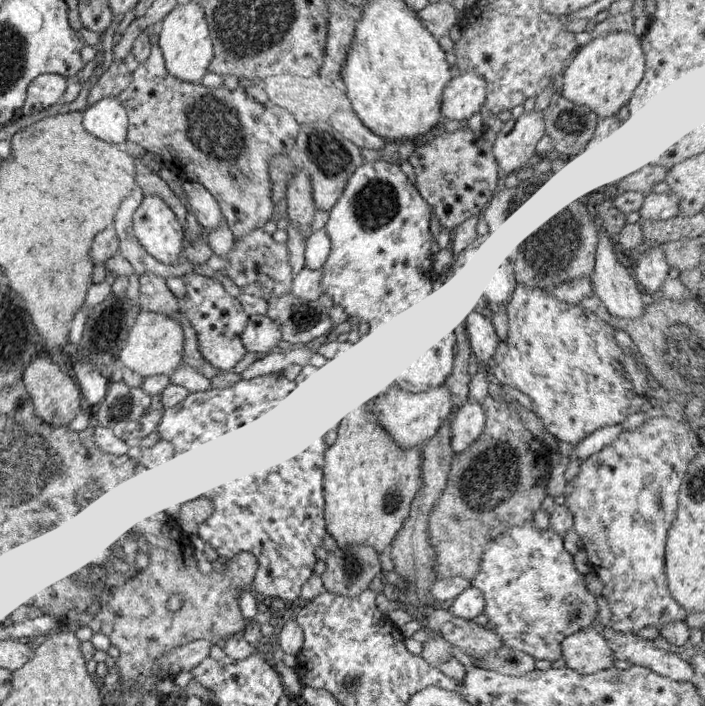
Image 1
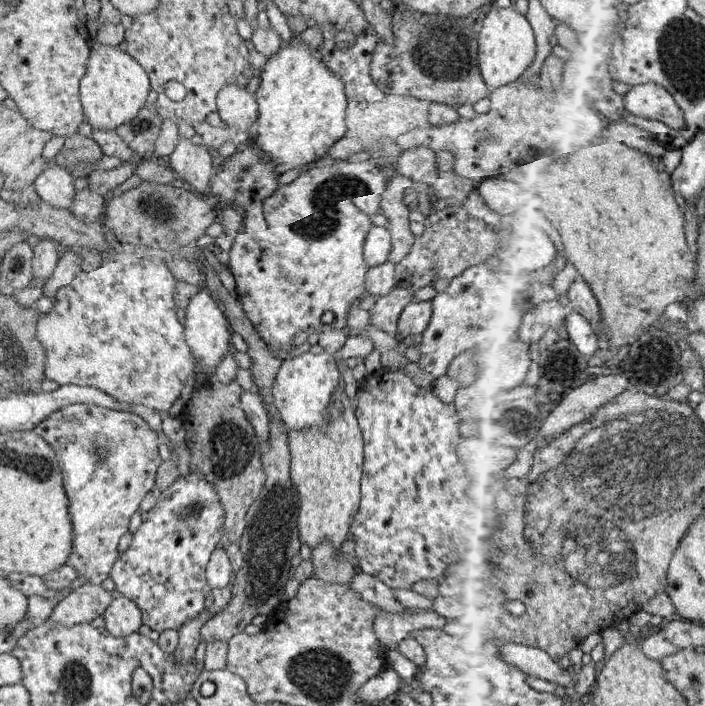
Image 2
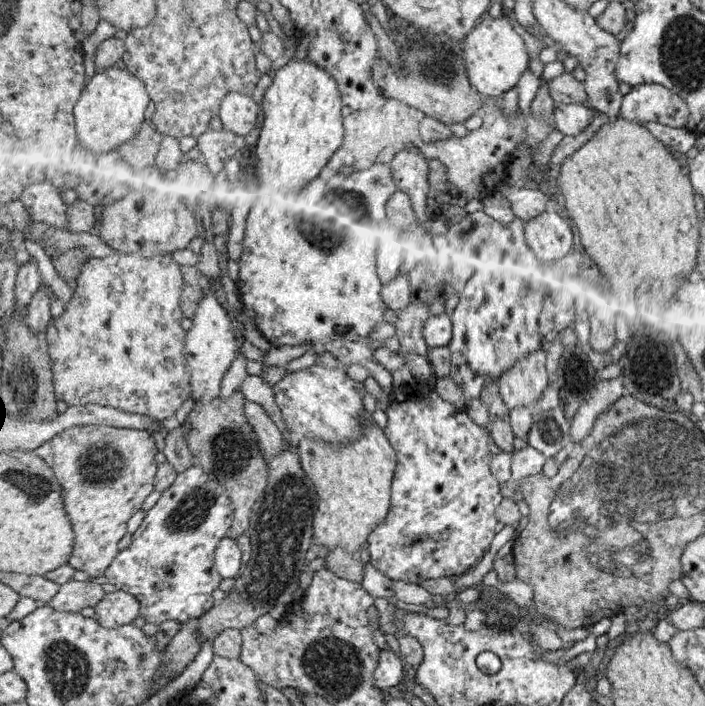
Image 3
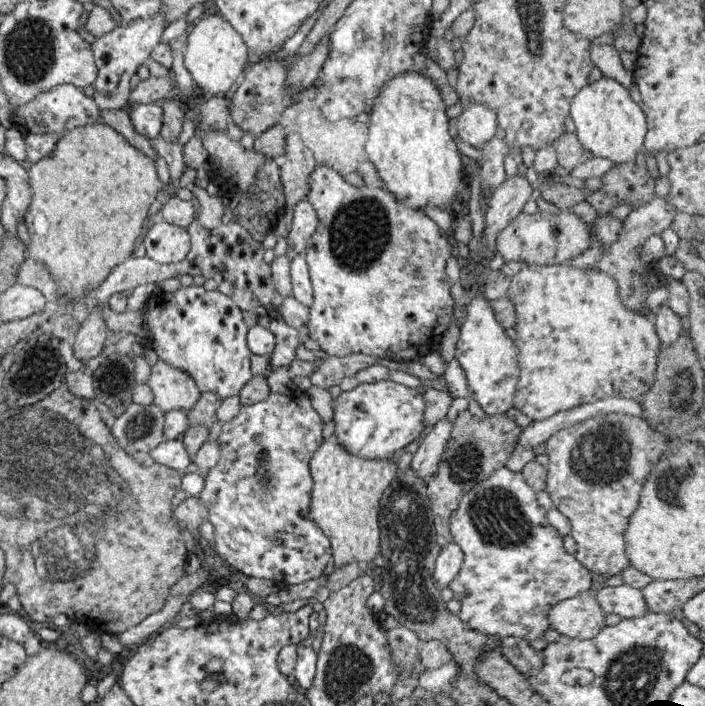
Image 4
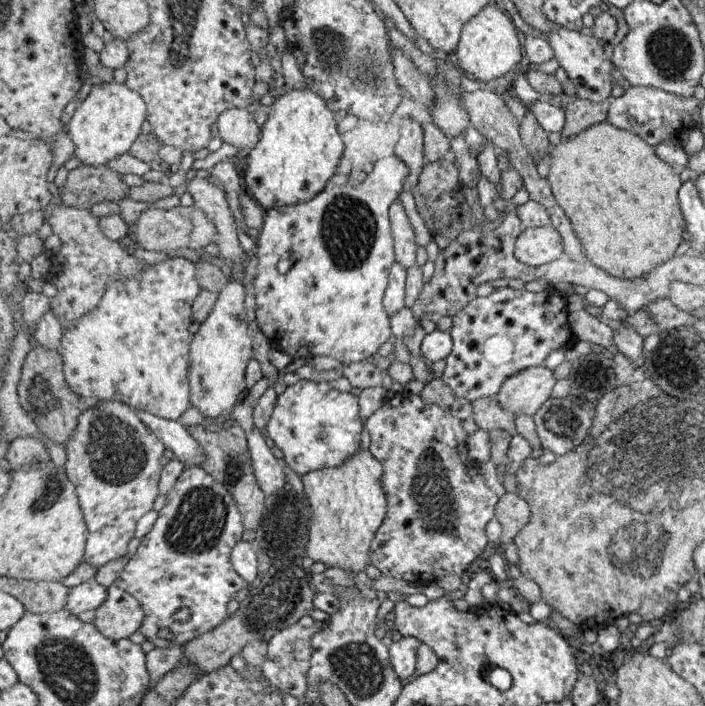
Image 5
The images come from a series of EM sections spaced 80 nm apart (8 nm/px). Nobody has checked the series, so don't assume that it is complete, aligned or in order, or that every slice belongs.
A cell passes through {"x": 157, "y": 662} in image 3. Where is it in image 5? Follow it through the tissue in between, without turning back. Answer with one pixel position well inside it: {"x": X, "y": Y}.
{"x": 75, "y": 672}

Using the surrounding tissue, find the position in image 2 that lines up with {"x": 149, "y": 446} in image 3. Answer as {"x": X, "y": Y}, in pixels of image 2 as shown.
{"x": 147, "y": 433}

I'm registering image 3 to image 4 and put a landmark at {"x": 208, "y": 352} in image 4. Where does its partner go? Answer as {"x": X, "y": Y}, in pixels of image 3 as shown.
{"x": 491, "y": 348}

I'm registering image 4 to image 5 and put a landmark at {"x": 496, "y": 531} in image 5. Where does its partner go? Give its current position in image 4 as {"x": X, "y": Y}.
{"x": 206, "y": 536}

